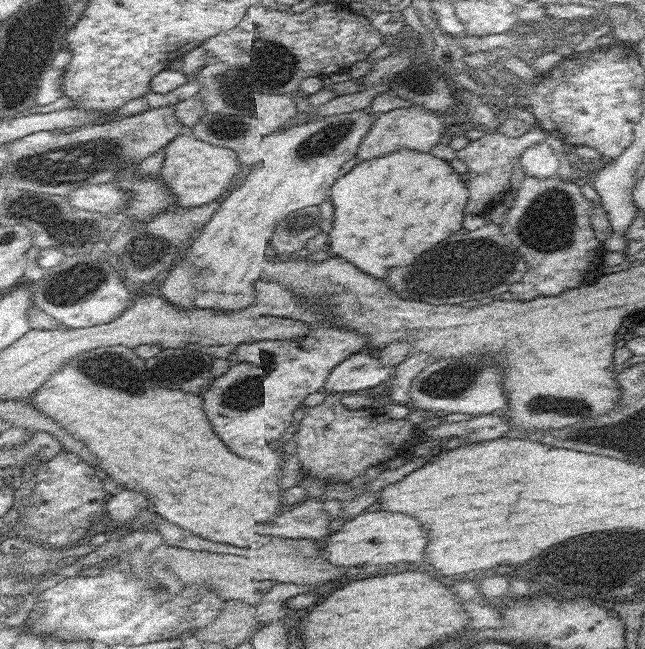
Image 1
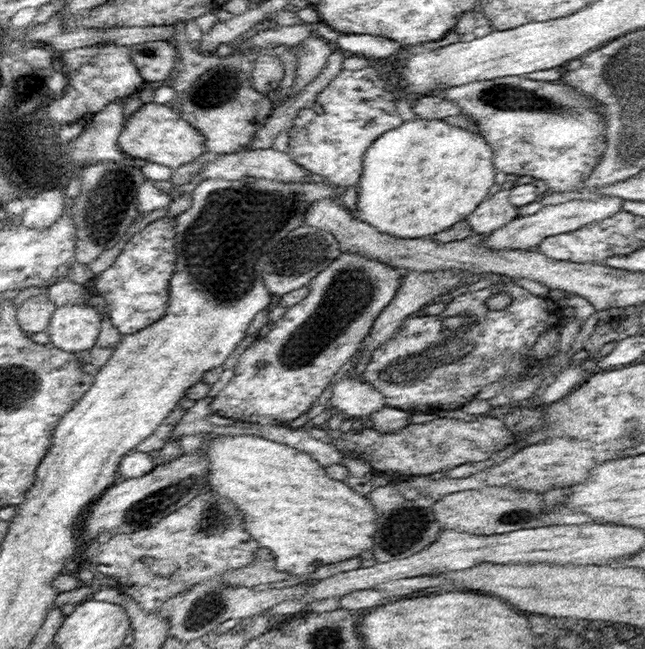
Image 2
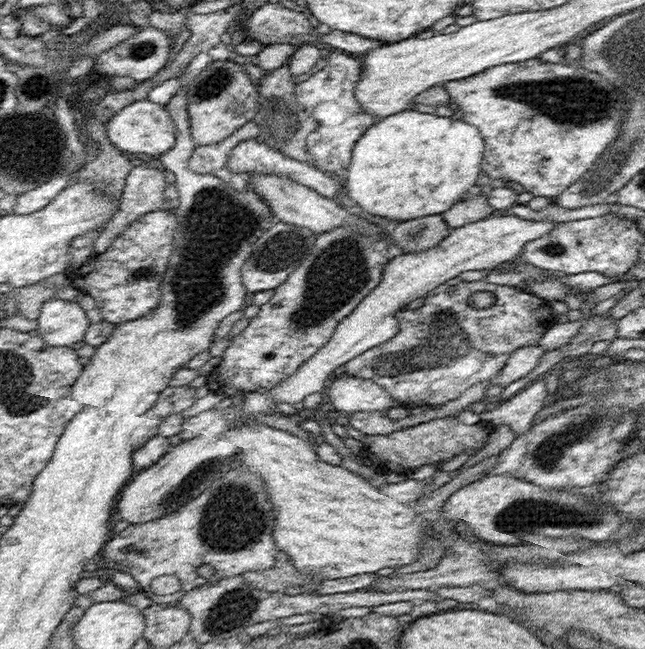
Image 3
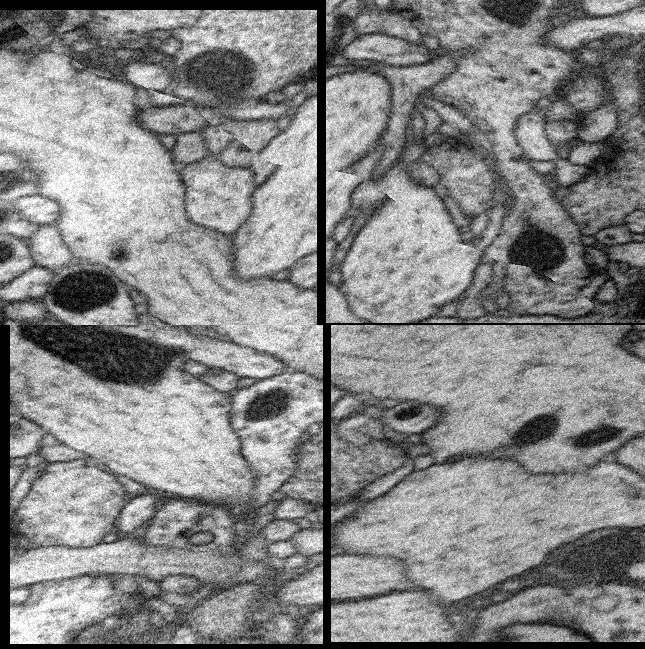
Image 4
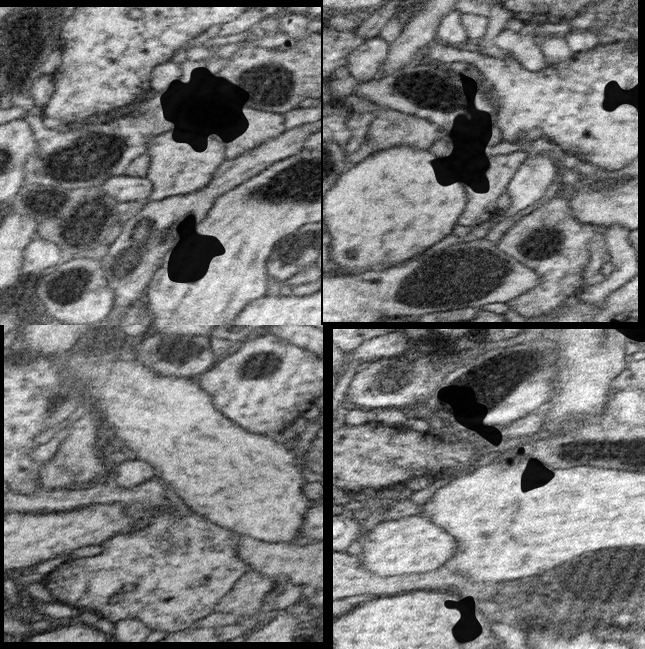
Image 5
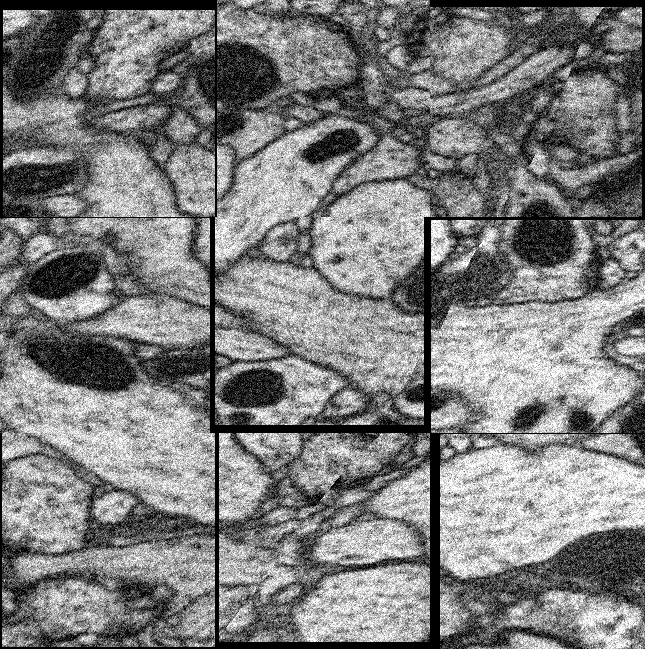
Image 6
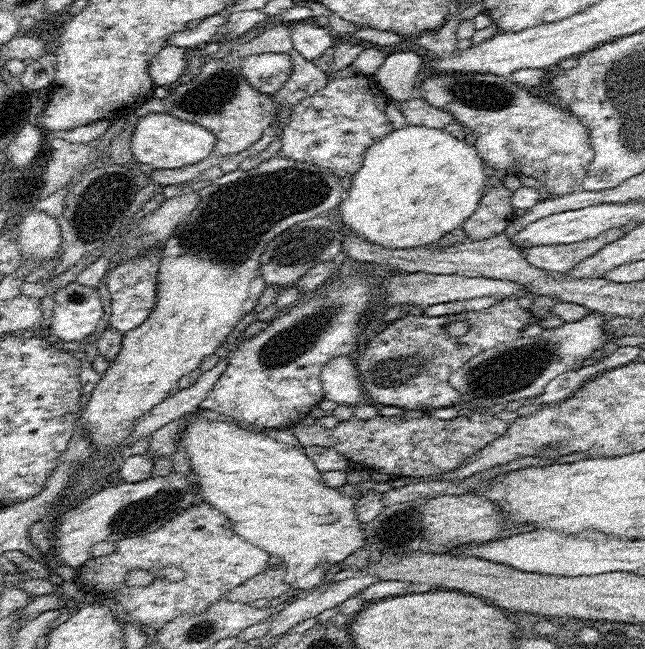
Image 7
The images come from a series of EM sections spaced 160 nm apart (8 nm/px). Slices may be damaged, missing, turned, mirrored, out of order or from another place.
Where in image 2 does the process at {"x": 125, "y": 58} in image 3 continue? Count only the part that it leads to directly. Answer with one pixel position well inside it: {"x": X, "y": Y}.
{"x": 154, "y": 61}

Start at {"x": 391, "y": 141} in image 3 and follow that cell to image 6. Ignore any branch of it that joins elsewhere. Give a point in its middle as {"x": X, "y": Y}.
{"x": 369, "y": 231}

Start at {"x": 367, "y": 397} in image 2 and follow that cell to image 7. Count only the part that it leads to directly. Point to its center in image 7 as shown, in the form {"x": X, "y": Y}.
{"x": 342, "y": 383}

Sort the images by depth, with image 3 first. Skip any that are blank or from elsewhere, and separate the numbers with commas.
3, 2, 7, 5, 1, 6, 4

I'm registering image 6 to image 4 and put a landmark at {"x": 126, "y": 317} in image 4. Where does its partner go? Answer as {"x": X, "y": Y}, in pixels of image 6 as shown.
{"x": 106, "y": 298}

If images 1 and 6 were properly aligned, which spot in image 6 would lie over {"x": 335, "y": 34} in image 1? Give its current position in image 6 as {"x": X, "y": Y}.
{"x": 324, "y": 55}

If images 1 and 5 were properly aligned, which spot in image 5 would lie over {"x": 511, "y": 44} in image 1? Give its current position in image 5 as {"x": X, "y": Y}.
{"x": 504, "y": 54}

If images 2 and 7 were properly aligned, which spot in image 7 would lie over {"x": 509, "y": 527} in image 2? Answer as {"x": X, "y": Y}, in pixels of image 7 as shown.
{"x": 505, "y": 526}

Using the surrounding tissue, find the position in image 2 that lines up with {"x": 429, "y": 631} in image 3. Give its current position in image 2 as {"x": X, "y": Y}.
{"x": 409, "y": 620}

